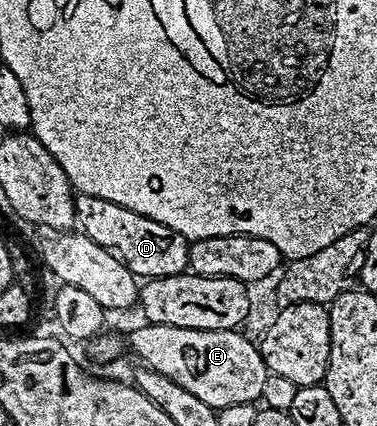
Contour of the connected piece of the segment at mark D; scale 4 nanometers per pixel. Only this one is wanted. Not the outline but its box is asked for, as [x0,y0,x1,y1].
[75,193,188,278]

